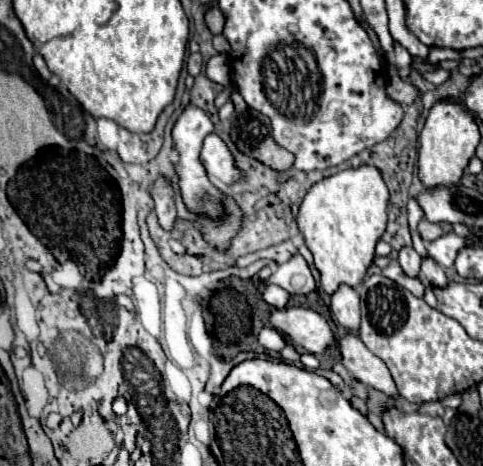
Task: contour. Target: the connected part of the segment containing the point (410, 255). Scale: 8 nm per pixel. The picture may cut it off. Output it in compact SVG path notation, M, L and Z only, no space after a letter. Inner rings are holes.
M403 247L399 251L399 265L405 271L405 275L417 277L419 275L419 267L421 267L421 257L417 255L417 251L413 247Z

